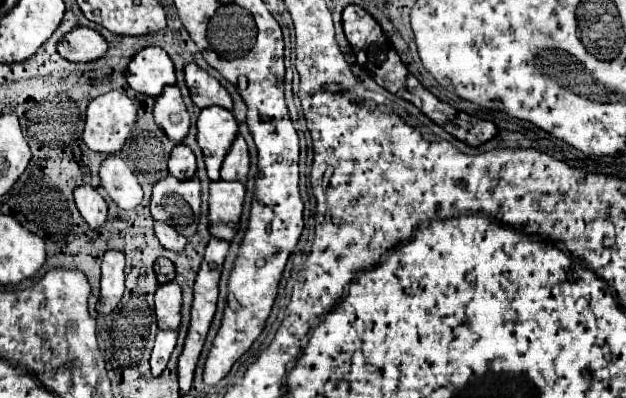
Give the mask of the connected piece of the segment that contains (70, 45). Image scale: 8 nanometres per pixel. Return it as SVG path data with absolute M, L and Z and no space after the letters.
M75 27L63 35L63 39L57 43L57 51L67 61L87 63L105 55L107 41L95 29Z

